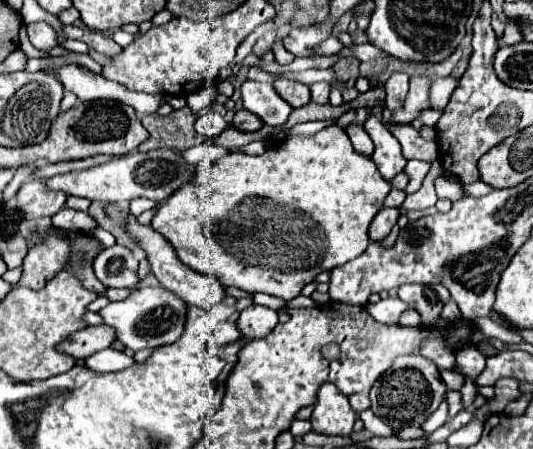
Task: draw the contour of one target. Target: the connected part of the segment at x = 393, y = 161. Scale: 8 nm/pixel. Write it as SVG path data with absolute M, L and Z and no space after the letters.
M370 116L364 124L364 130L368 132L368 136L372 138L374 142L374 154L372 154L372 160L374 164L378 166L380 174L390 180L394 178L398 172L404 170L406 166L406 158L402 156L402 150L400 150L400 142L384 128L384 124L376 118L376 116Z

